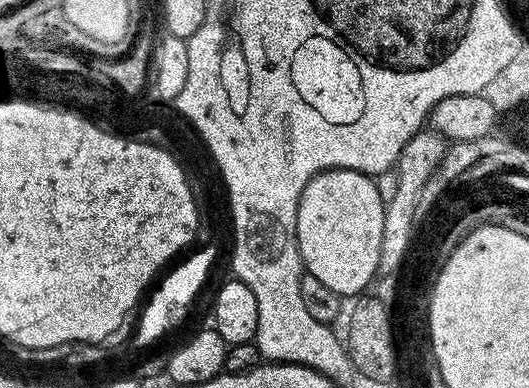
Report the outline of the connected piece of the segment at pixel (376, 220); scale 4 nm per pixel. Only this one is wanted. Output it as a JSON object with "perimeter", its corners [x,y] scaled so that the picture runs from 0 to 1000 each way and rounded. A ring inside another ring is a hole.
{"perimeter":[[[624,433],[590,456],[567,500],[560,541],[573,693],[643,768],[690,755],[715,711],[728,541],[709,466],[690,443]]]}

